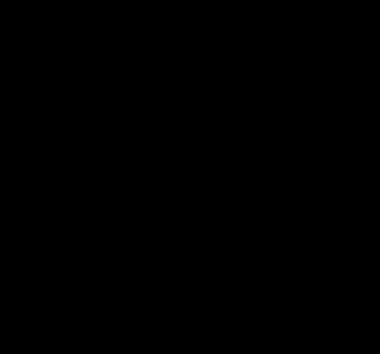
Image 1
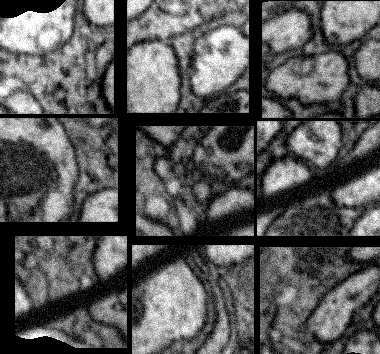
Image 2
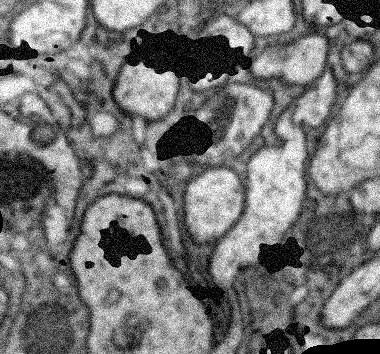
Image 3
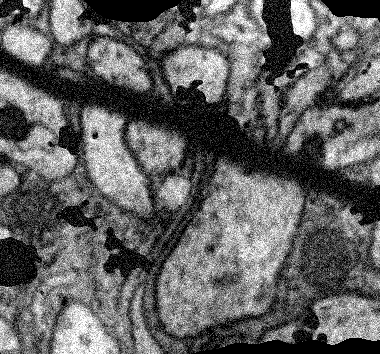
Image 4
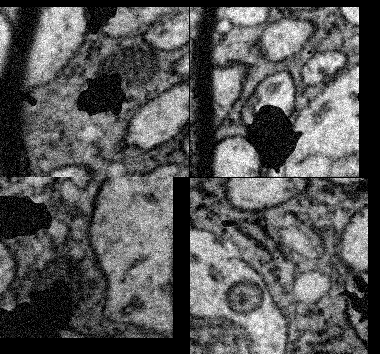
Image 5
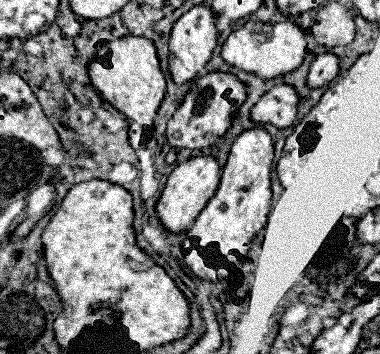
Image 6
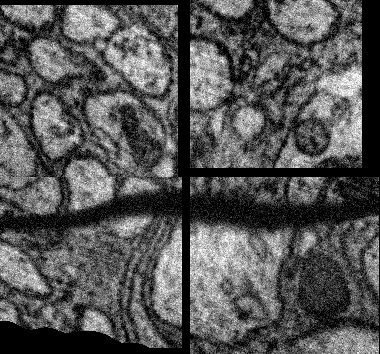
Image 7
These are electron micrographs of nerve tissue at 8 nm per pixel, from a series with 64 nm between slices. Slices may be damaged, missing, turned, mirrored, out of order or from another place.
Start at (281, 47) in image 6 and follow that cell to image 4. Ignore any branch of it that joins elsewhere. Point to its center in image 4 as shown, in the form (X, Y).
(29, 48)

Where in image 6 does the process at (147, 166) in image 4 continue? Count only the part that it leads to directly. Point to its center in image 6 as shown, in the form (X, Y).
(191, 185)

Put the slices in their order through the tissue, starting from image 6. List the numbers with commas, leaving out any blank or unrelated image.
6, 2, 3, 7, 5, 4

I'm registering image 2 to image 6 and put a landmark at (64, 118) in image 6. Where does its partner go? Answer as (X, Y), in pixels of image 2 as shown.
(71, 125)

